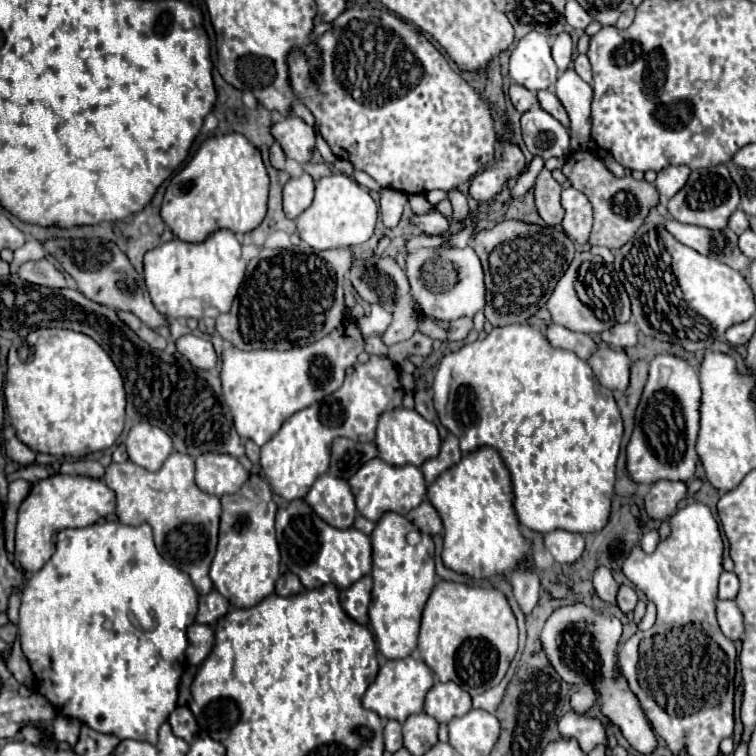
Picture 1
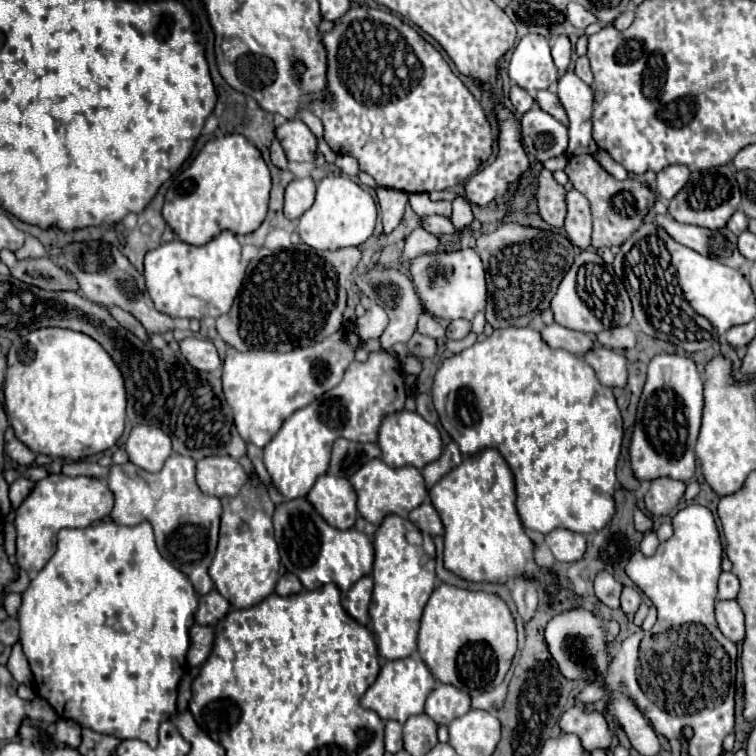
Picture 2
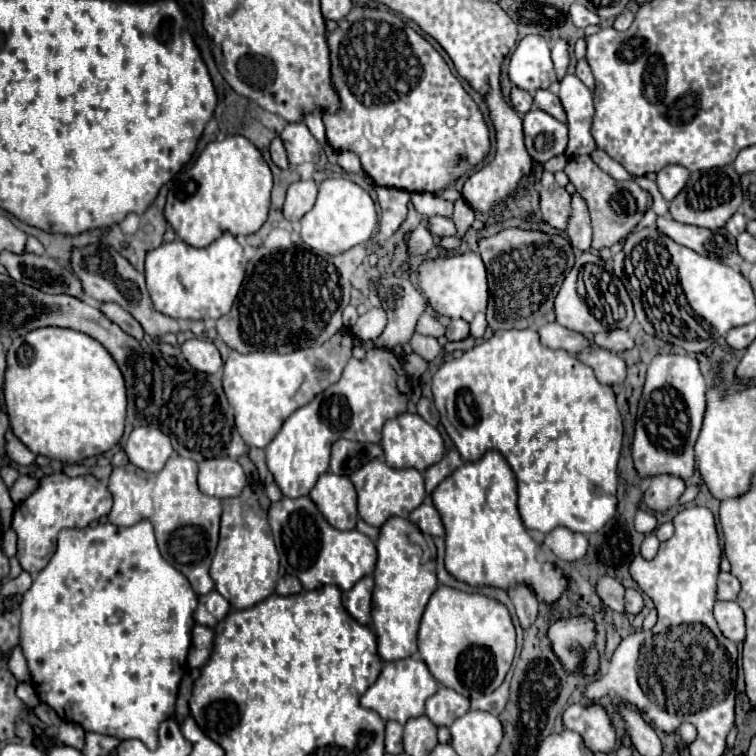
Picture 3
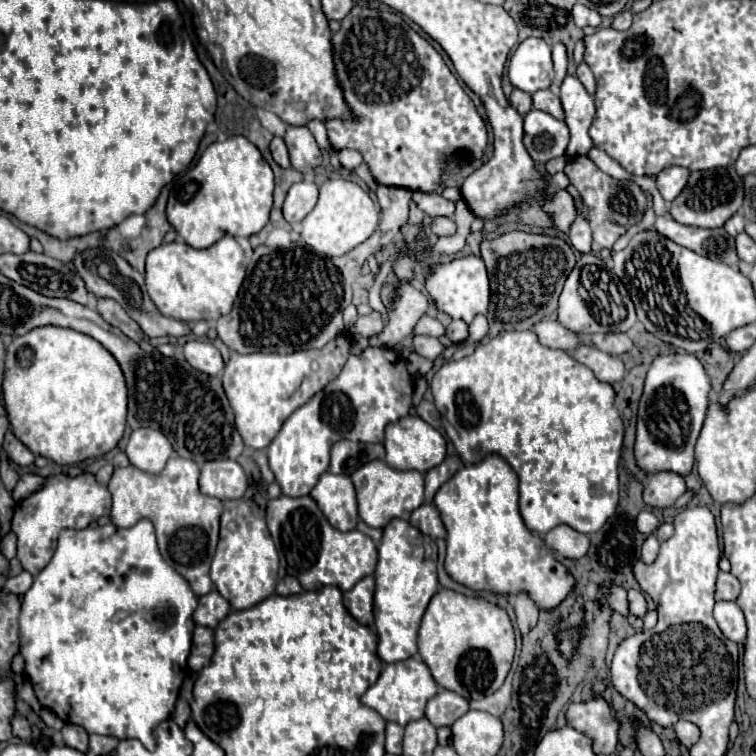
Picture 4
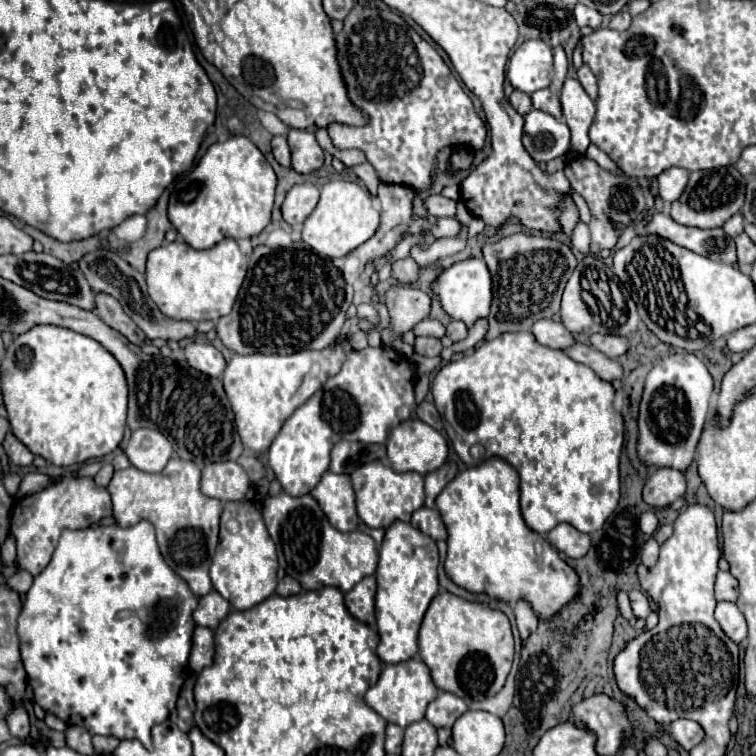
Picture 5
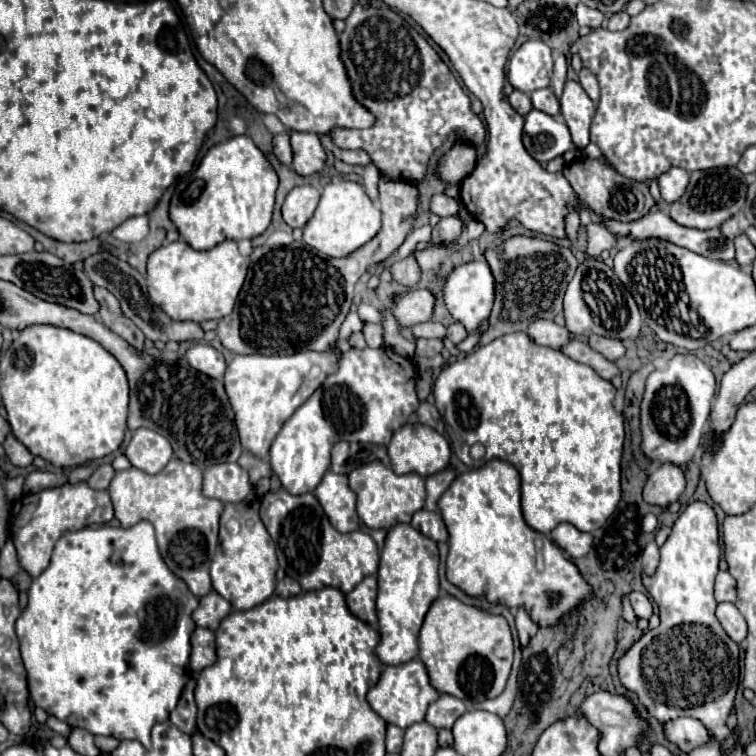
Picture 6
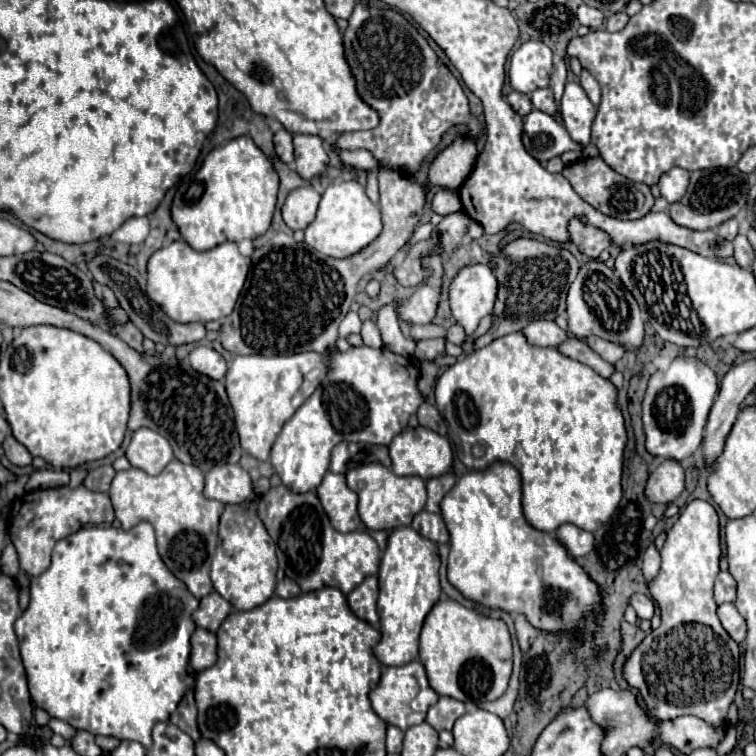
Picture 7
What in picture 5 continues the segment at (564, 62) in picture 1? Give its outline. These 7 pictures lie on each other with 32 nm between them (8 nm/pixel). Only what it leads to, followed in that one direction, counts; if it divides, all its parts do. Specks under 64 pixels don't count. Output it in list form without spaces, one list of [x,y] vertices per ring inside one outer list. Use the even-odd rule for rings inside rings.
[[[554,48],[554,78],[552,78],[552,88],[556,92],[562,90],[562,84],[566,80],[566,68],[568,68],[568,62],[566,62],[566,54],[562,48]]]

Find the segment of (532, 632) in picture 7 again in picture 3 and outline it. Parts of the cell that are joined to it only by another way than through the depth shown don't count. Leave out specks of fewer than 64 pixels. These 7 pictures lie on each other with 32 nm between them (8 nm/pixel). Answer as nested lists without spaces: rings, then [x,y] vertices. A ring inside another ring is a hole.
[[[516,586],[510,592],[510,600],[512,600],[514,608],[516,608],[522,630],[528,630],[534,624],[536,616],[538,616],[538,600],[536,600],[534,592],[530,588],[526,588],[526,586]]]

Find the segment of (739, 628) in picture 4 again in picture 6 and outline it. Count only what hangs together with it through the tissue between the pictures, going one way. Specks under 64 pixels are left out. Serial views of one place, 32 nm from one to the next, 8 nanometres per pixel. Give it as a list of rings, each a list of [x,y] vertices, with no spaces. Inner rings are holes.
[[[718,604],[716,608],[716,618],[720,620],[722,628],[726,630],[726,634],[734,640],[734,642],[742,642],[746,638],[746,620],[744,616],[738,612],[738,608],[734,604]]]

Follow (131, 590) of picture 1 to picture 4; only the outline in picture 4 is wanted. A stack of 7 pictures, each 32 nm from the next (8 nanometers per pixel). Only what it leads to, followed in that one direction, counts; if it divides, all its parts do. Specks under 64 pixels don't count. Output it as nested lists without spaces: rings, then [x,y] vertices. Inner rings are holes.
[[[140,520],[132,528],[118,528],[114,524],[106,524],[106,526],[88,526],[84,530],[60,532],[58,546],[56,546],[52,560],[34,578],[32,588],[24,594],[22,612],[20,612],[20,654],[24,658],[28,682],[32,684],[40,706],[52,710],[64,722],[78,724],[78,726],[86,728],[88,734],[106,734],[106,736],[114,736],[118,740],[136,738],[148,750],[152,750],[154,748],[152,730],[156,724],[170,718],[174,704],[176,704],[176,698],[178,698],[180,684],[182,684],[184,674],[186,674],[186,660],[190,654],[192,630],[194,630],[192,612],[196,610],[196,604],[198,604],[198,598],[190,590],[188,582],[172,566],[168,566],[166,560],[160,556],[156,536],[154,536],[154,526],[150,520]]]

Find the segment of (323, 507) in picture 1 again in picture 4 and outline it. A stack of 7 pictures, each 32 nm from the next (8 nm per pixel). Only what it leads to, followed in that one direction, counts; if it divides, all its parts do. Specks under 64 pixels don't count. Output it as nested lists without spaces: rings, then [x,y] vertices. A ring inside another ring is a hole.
[[[324,472],[318,484],[312,488],[310,496],[318,502],[320,510],[334,528],[342,532],[356,530],[358,524],[356,492],[352,488],[350,476]]]

